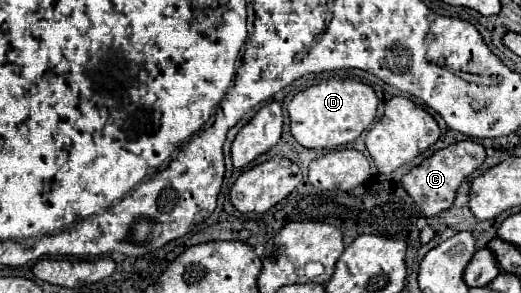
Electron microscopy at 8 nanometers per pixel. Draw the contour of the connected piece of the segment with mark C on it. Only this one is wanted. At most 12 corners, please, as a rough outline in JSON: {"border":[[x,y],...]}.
{"border":[[462,141],[424,159],[402,185],[426,217],[454,203],[484,163],[480,143]]}

